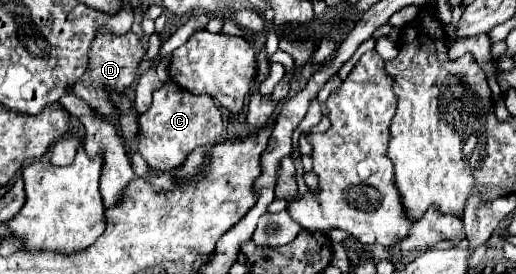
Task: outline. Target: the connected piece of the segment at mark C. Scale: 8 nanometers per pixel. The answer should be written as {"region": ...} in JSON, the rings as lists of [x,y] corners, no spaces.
{"region":[[[165,82],[155,94],[151,108],[139,116],[141,126],[141,142],[139,152],[149,162],[149,166],[155,166],[155,170],[173,170],[179,168],[187,156],[197,146],[213,146],[219,142],[223,132],[223,120],[217,104],[211,96],[195,96],[179,86],[175,82]]]}

